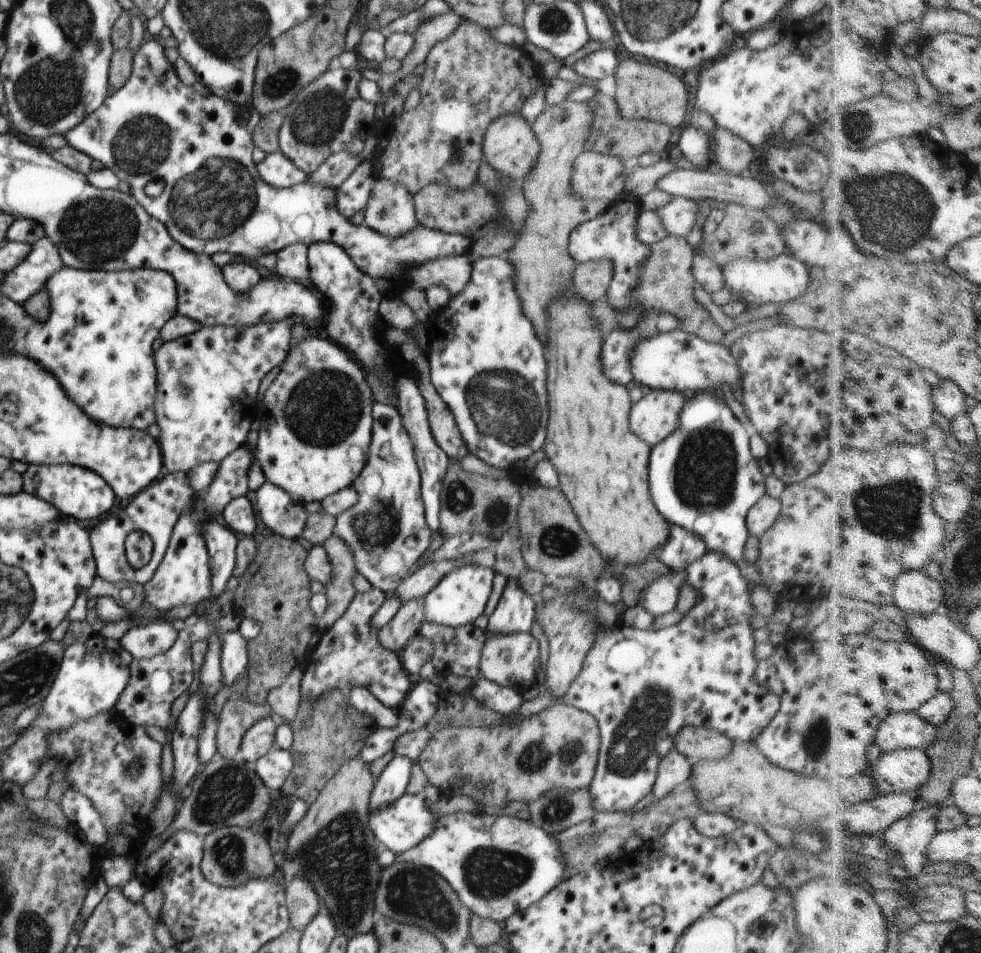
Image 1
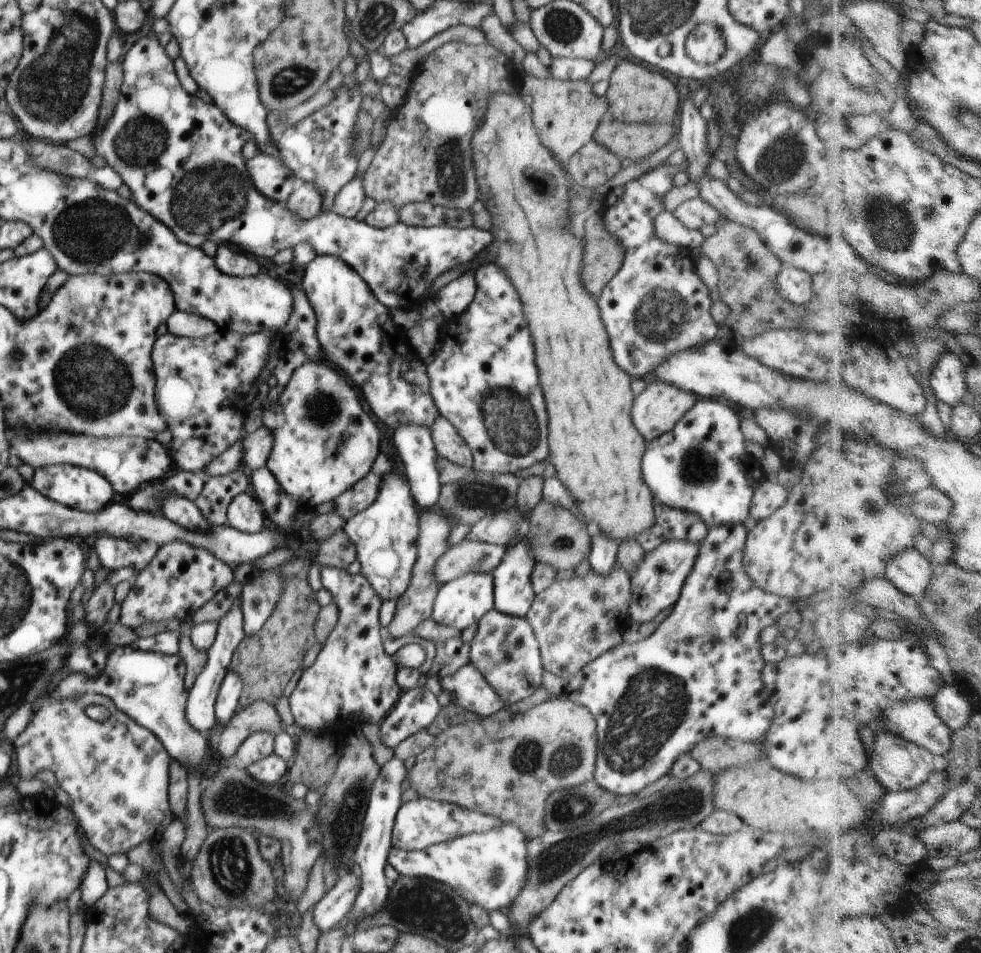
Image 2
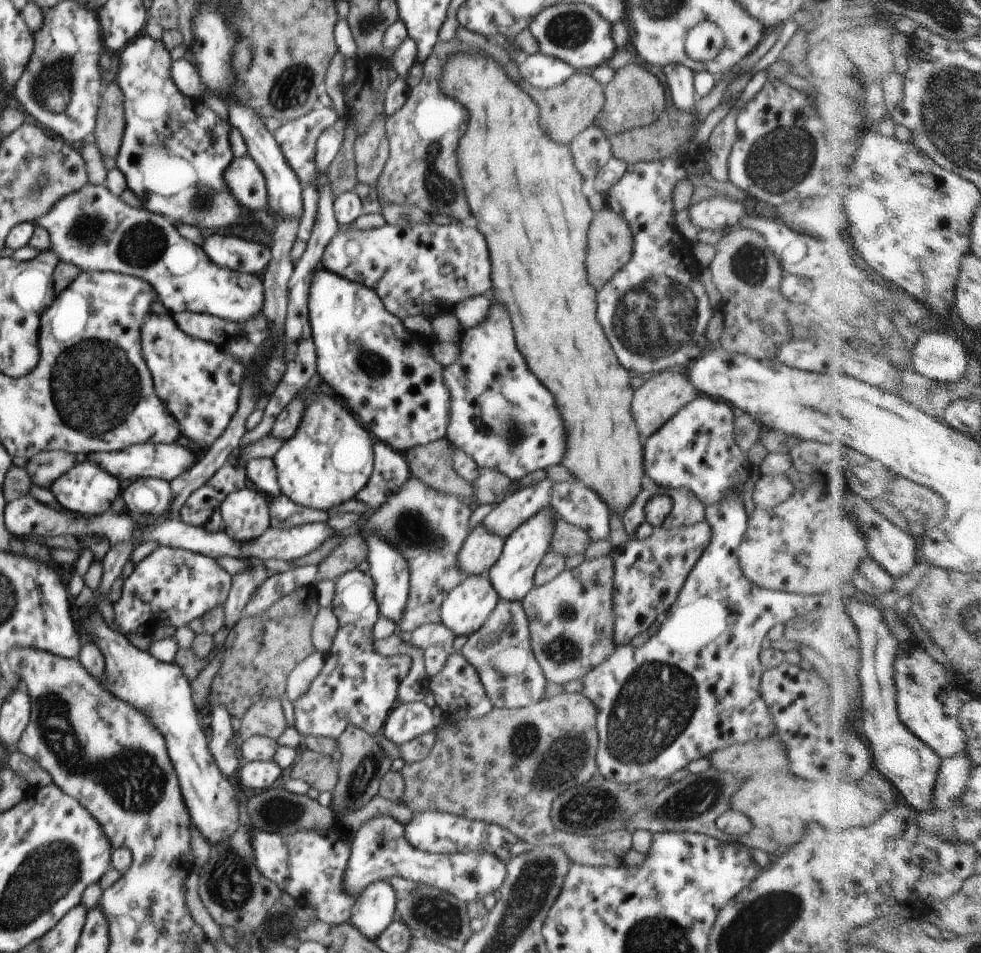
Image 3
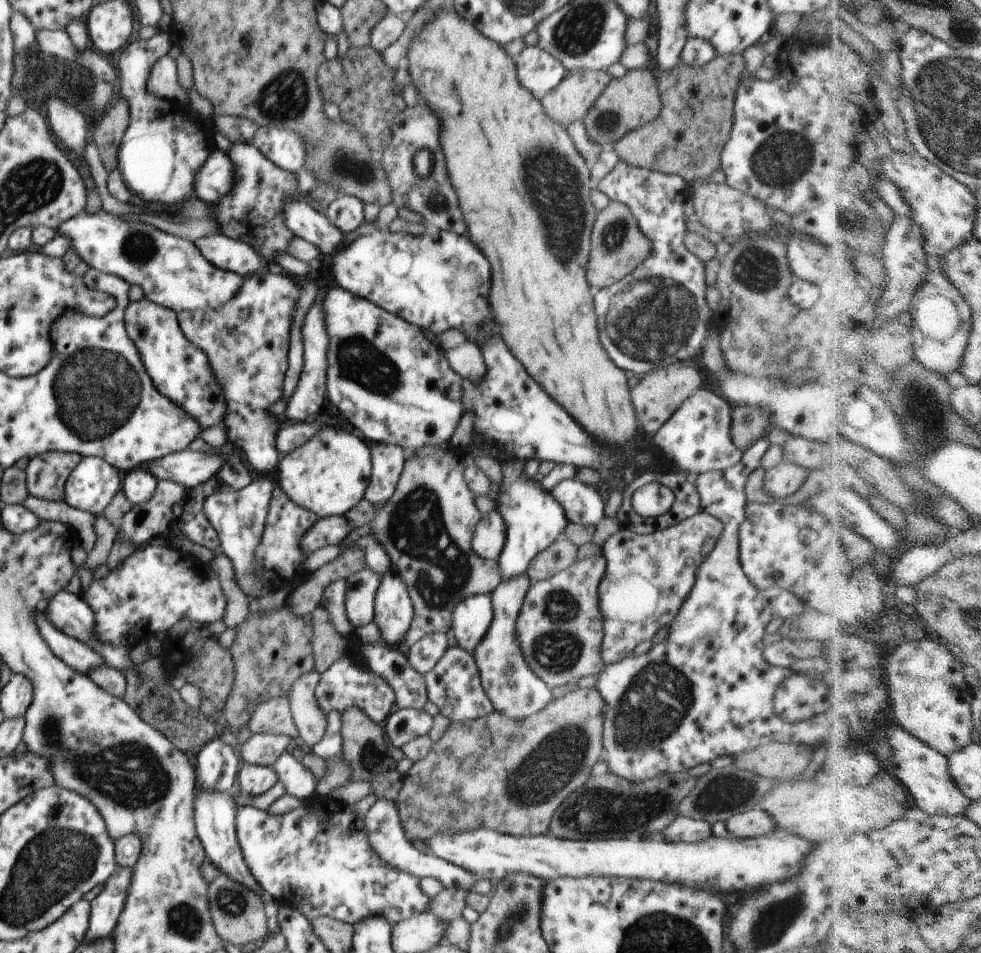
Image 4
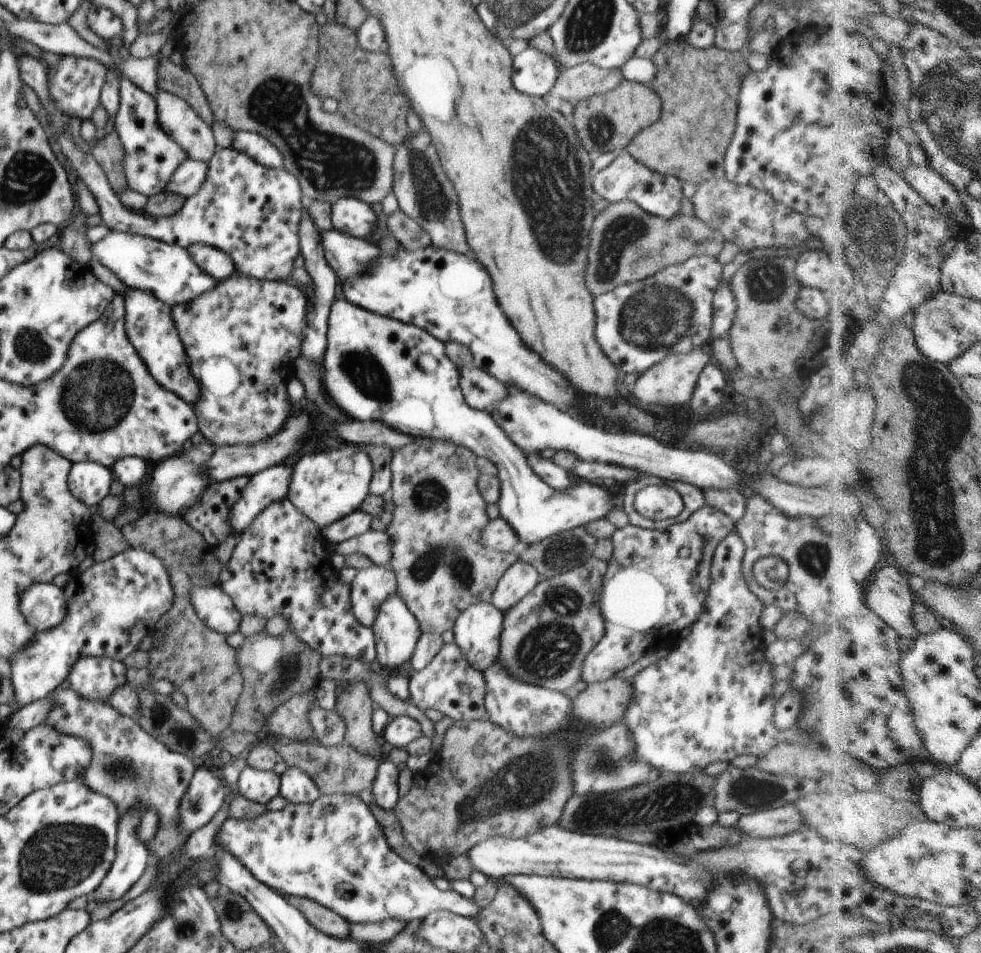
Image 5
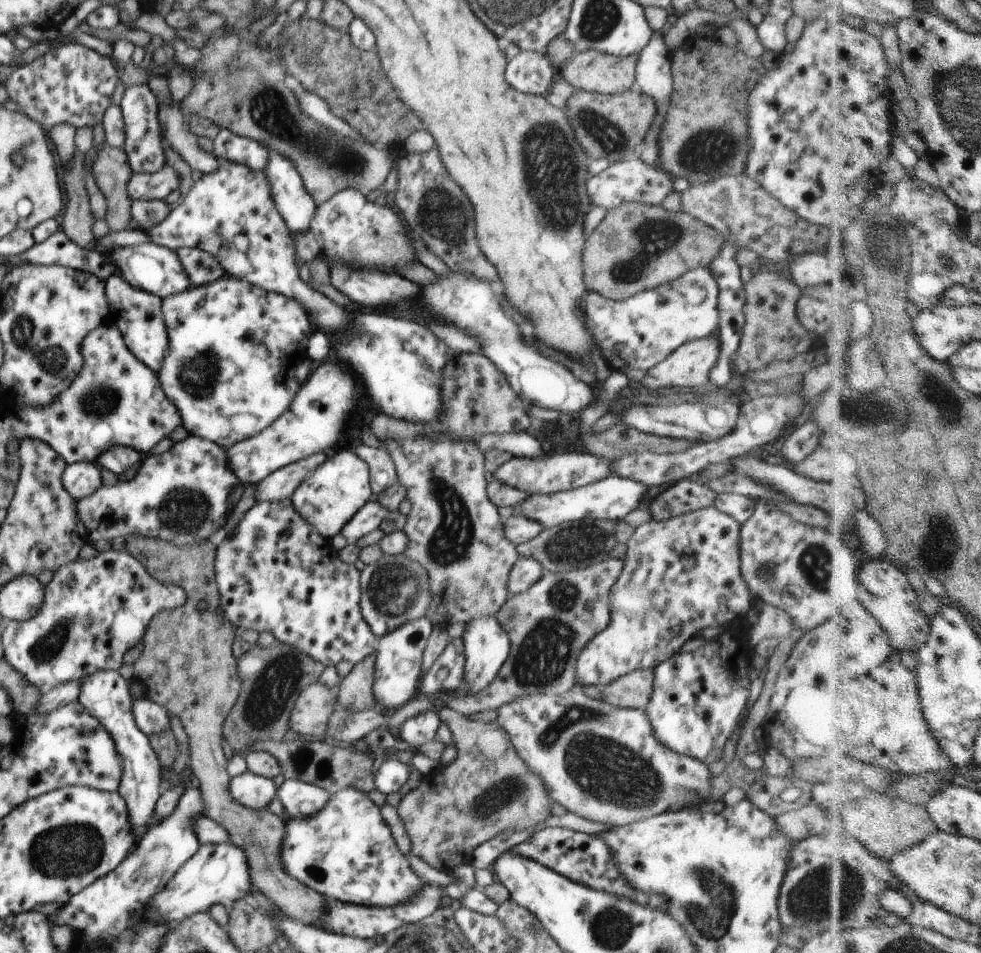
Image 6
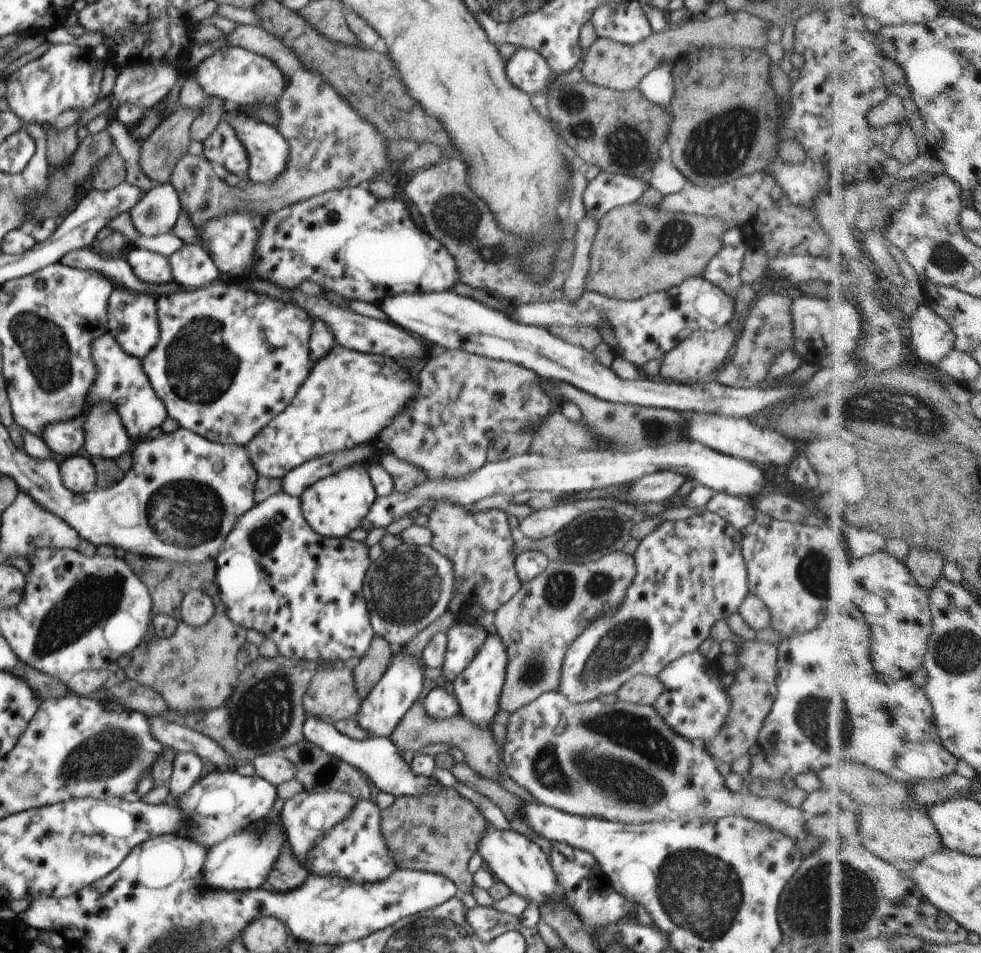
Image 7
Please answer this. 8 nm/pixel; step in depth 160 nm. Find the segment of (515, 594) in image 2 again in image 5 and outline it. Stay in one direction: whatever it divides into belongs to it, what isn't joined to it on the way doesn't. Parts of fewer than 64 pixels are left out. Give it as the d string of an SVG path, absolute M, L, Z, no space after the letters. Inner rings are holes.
M335 300L332 303L328 317L328 342L323 356L322 384L325 394L334 398L334 402L354 421L380 421L415 437L432 438L432 440L451 441L454 445L469 448L478 457L491 460L499 470L501 495L498 506L500 516L504 517L518 535L520 547L528 546L560 532L587 525L604 519L614 508L612 499L616 496L614 490L606 490L598 484L590 484L586 479L572 478L572 482L562 490L546 484L533 470L525 454L508 438L508 435L498 426L486 411L473 409L466 404L459 385L459 369L444 351L444 342L434 338L423 328L413 324L385 317L359 306L350 301ZM428 354L436 360L434 372L424 372L418 366L418 356Z

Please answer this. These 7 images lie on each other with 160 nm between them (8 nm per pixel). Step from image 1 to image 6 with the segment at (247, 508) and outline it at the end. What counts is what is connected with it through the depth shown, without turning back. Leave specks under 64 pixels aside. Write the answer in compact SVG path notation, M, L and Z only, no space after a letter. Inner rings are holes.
M316 453L308 458L290 463L269 474L256 484L255 497L258 501L278 502L292 498L301 482L317 469L329 456L329 453Z

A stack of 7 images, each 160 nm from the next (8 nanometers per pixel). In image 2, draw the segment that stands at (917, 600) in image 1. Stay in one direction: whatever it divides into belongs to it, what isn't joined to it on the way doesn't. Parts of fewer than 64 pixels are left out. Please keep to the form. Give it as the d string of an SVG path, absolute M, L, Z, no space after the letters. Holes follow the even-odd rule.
M912 547L889 560L885 576L906 594L917 597L929 589L934 571L930 559Z

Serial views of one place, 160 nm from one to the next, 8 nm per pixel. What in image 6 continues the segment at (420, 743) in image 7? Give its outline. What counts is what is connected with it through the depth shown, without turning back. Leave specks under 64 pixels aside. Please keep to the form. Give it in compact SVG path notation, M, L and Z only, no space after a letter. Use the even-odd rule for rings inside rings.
M444 707L438 710L441 720L449 727L456 748L457 758L434 780L421 785L401 798L402 822L410 838L410 854L418 856L438 870L451 873L454 868L469 862L472 852L483 842L494 840L499 833L509 830L523 830L546 820L551 814L552 800L543 782L528 769L511 745L507 732L498 723L471 720L455 710Z

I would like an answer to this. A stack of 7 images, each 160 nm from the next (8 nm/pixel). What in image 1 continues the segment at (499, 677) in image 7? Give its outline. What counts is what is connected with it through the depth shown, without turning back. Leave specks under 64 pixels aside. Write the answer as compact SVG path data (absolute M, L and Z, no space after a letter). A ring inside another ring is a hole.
M464 565L449 572L425 597L425 621L459 627L472 625L483 614L492 592L492 579L496 572L478 565Z

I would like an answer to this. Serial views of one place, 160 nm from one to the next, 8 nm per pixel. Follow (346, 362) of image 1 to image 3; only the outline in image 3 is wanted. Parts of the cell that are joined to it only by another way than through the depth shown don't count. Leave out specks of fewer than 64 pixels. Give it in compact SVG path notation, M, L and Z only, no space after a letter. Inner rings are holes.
M325 386L323 387L316 393L304 388L298 394L305 402L306 410L297 431L284 440L283 447L273 456L273 461L282 495L287 496L296 504L327 511L332 506L340 506L352 500L366 486L373 471L373 446L376 440L369 430L358 422L356 416L346 408L344 402Z

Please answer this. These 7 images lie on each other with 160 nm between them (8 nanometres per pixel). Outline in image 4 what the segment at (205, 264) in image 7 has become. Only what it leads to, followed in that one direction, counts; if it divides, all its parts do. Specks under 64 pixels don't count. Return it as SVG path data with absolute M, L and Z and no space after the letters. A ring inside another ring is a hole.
M222 234L205 236L193 243L215 267L239 274L243 278L271 267L251 246Z

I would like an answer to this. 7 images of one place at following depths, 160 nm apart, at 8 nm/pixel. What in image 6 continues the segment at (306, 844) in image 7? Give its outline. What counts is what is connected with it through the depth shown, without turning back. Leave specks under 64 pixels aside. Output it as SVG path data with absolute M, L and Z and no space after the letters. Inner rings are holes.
M297 779L285 780L277 789L283 804L285 818L302 819L317 815L331 799L331 794L321 787Z

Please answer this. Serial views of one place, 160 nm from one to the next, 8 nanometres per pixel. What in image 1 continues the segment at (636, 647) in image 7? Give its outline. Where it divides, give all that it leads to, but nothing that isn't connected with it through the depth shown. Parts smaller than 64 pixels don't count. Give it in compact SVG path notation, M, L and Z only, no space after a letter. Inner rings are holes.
M666 573L653 583L646 585L640 592L639 605L654 617L666 614L676 608L678 592L685 578L676 574Z

